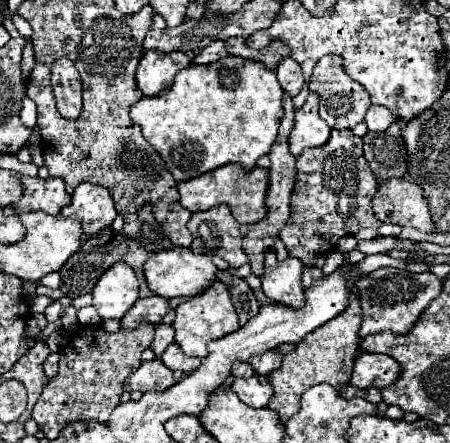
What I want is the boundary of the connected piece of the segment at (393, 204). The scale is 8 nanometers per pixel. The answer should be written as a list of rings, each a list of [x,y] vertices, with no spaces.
[[[386,179],[386,183],[378,183],[374,213],[382,223],[416,227],[418,231],[426,233],[434,231],[434,221],[430,219],[422,189],[406,179]]]

